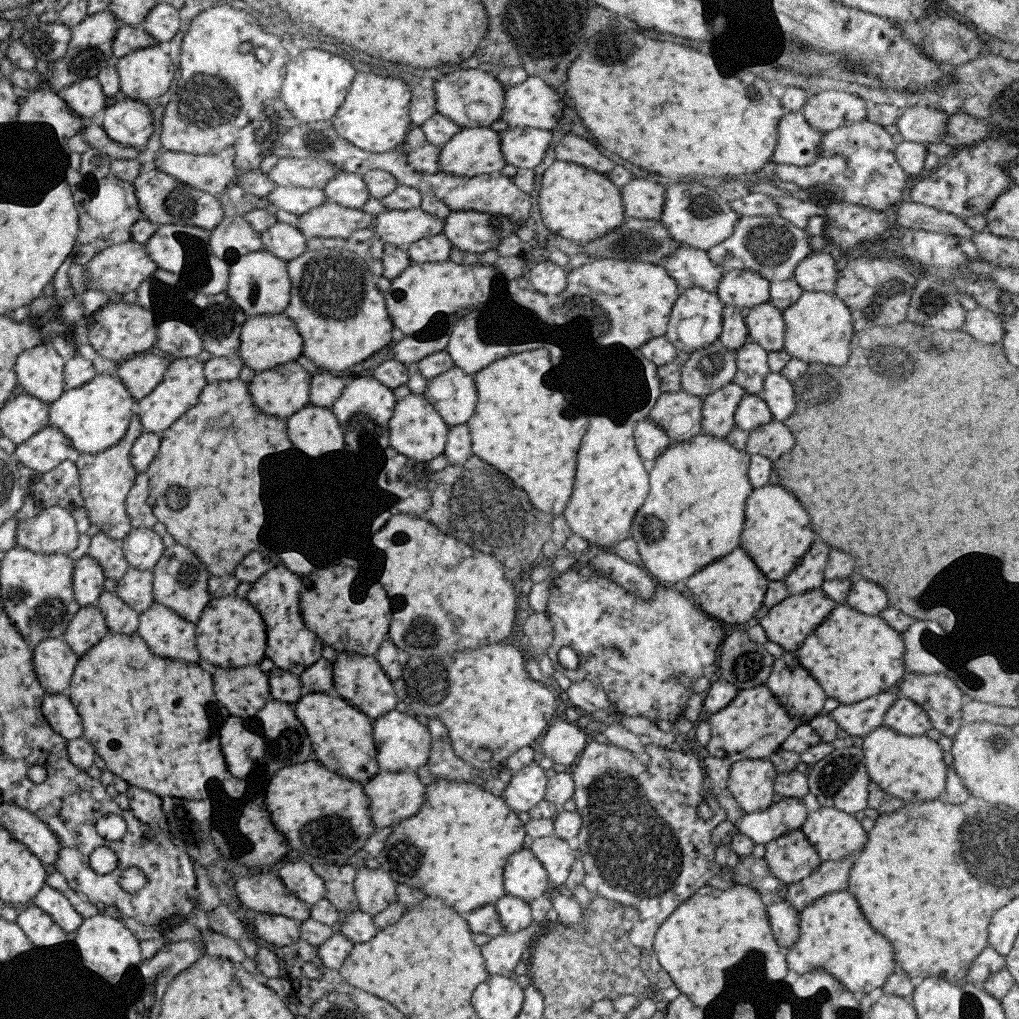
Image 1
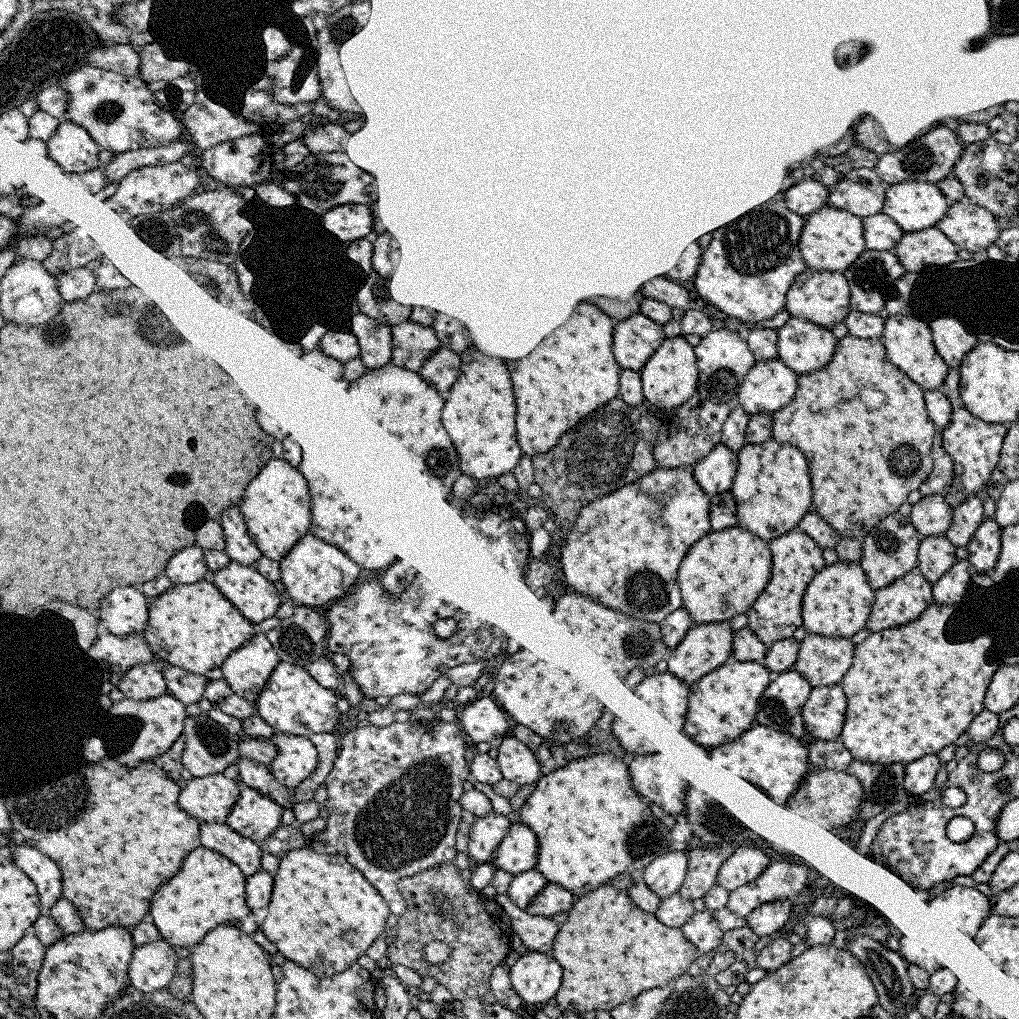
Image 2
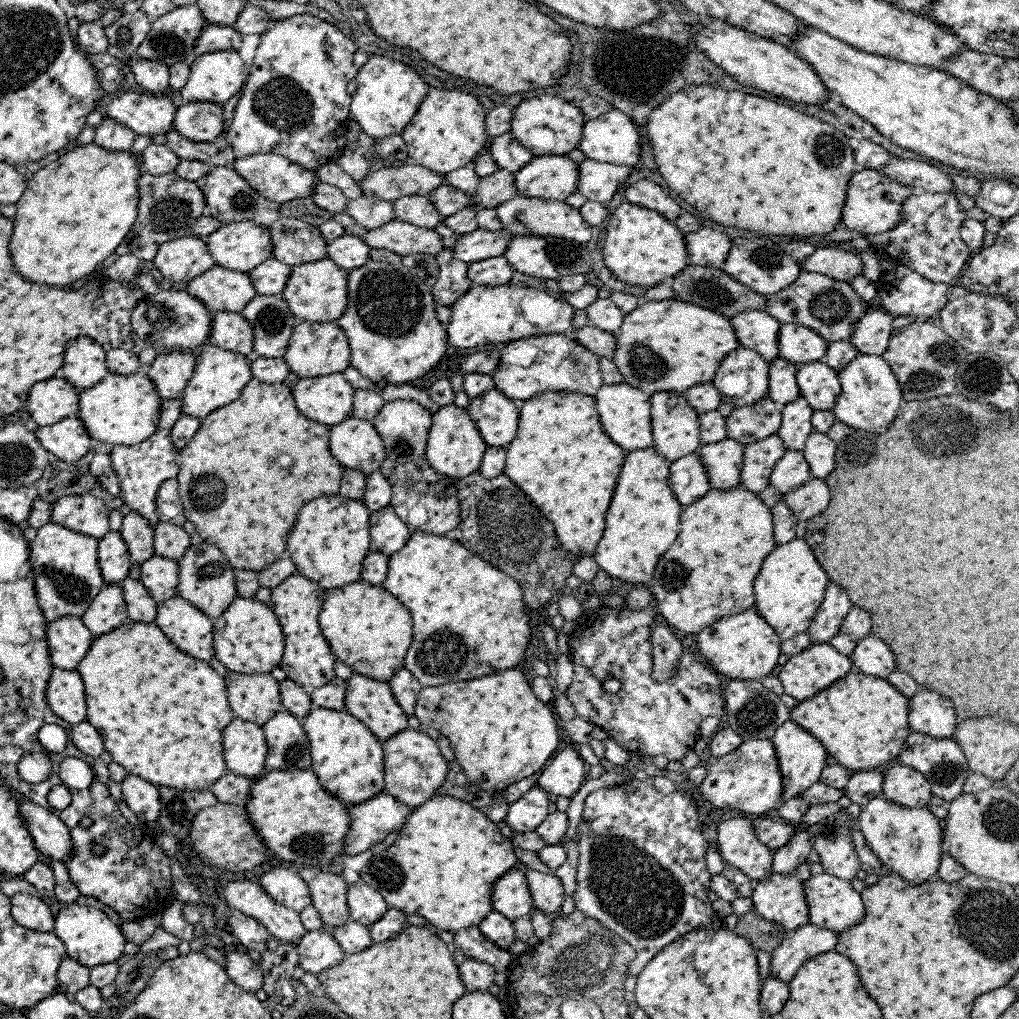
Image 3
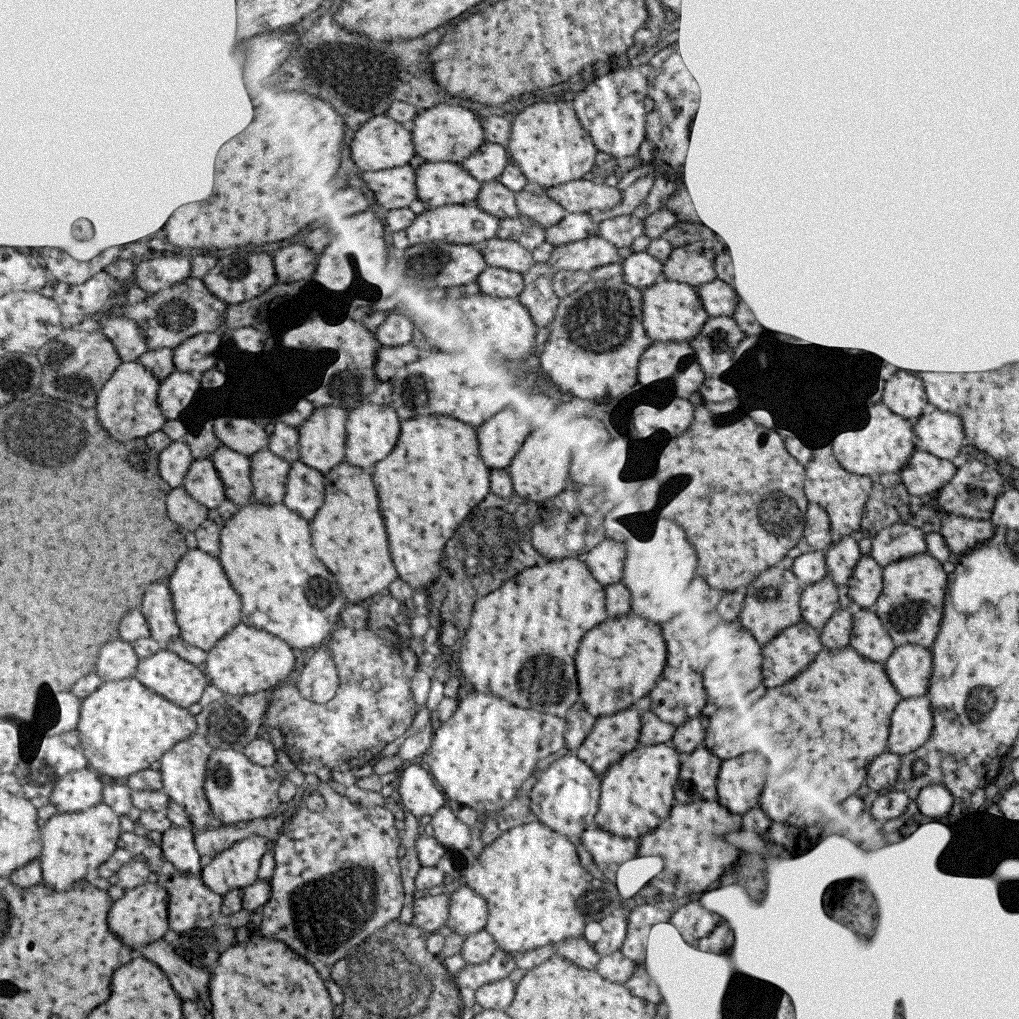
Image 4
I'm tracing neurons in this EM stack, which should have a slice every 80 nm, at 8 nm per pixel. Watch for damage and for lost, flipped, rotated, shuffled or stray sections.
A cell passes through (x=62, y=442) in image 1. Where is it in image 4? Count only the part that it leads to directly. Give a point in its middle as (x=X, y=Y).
(x=925, y=474)

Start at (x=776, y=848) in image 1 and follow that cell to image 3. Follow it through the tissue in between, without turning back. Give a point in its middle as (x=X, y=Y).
(x=779, y=899)

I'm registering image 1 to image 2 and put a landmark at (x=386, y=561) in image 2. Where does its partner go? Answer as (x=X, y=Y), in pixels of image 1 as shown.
(x=657, y=578)

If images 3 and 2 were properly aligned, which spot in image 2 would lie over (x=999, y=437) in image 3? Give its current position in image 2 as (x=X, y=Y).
(x=105, y=321)

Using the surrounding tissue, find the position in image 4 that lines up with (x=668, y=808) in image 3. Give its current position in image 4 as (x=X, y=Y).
(x=310, y=823)

